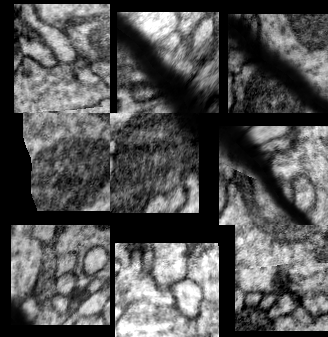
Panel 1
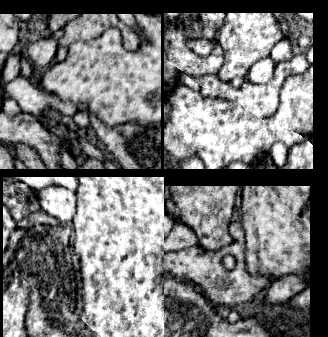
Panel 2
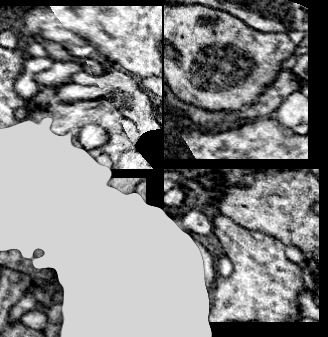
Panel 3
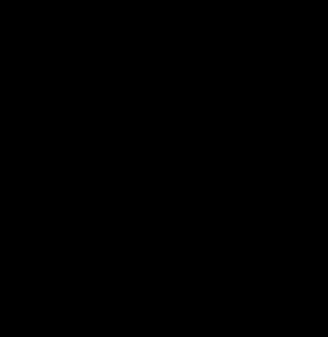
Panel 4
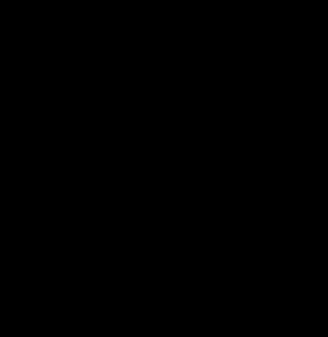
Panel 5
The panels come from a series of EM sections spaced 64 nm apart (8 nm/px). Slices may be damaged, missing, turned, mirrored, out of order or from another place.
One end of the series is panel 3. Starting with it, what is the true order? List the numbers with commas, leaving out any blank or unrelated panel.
3, 1, 2

